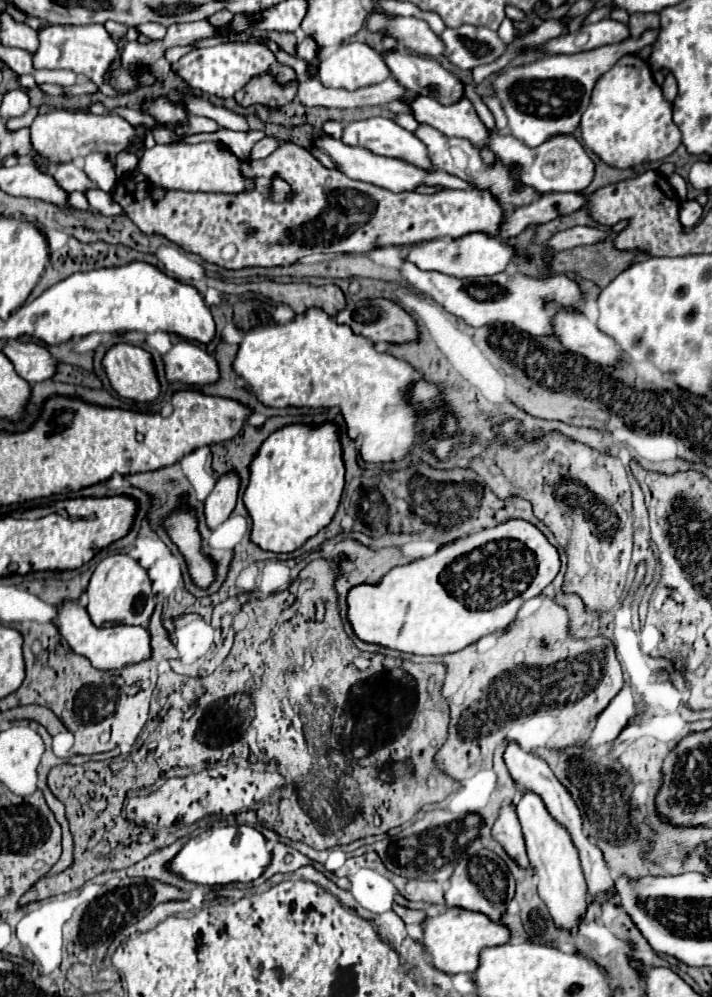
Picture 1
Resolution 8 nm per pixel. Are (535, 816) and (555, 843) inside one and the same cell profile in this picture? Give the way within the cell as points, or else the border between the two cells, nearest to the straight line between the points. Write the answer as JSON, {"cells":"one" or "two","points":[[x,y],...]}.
{"cells":"one","points":[[542,830]]}

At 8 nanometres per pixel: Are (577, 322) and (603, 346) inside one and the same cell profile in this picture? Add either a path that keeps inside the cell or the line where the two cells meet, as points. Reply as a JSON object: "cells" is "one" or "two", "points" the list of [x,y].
{"cells":"one","points":[[591,334]]}

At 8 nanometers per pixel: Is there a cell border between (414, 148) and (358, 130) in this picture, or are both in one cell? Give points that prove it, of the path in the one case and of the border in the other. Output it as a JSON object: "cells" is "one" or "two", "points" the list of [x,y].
{"cells":"one","points":[[394,143],[373,131]]}

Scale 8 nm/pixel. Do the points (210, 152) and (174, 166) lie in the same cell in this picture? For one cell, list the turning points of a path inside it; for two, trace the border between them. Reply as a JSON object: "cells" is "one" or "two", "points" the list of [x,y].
{"cells":"one","points":[[209,146],[173,165]]}

